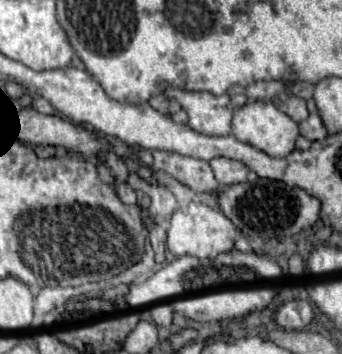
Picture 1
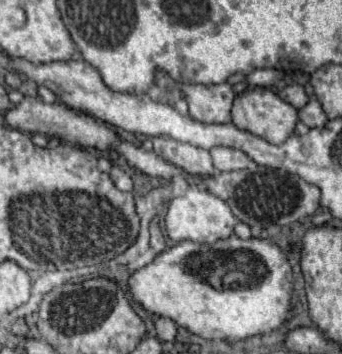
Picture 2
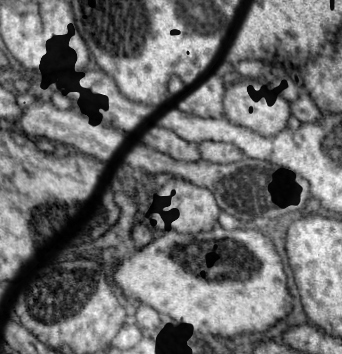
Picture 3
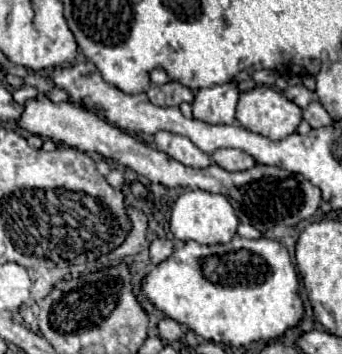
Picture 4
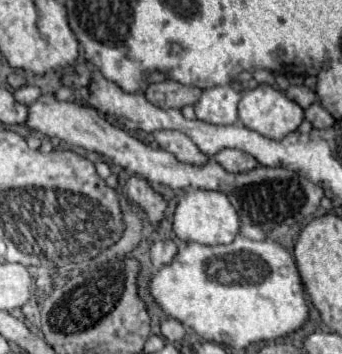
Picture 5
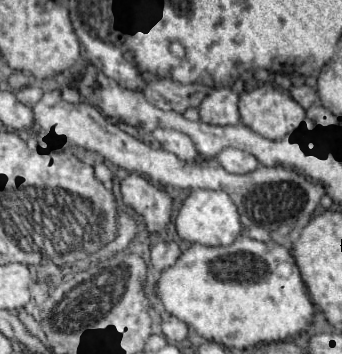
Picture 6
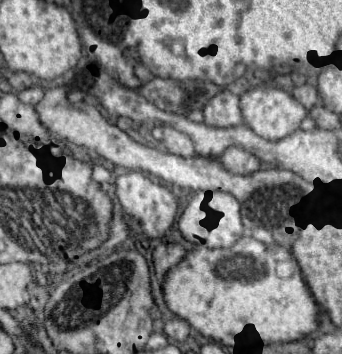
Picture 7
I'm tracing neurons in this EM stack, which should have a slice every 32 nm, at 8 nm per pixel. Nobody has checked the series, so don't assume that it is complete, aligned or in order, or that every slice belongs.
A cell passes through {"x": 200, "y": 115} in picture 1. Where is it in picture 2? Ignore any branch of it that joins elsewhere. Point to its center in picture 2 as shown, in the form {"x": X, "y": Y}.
{"x": 208, "y": 103}

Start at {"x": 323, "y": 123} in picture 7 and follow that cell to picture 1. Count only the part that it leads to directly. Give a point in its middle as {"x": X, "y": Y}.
{"x": 312, "y": 129}

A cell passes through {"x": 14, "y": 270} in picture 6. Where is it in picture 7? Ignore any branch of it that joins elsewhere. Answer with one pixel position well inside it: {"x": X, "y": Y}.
{"x": 3, "y": 286}

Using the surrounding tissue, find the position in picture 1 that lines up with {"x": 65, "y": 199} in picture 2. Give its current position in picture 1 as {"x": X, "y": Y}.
{"x": 67, "y": 210}

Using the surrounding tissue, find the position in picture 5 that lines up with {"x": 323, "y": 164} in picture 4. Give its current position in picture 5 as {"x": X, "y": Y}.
{"x": 323, "y": 164}

